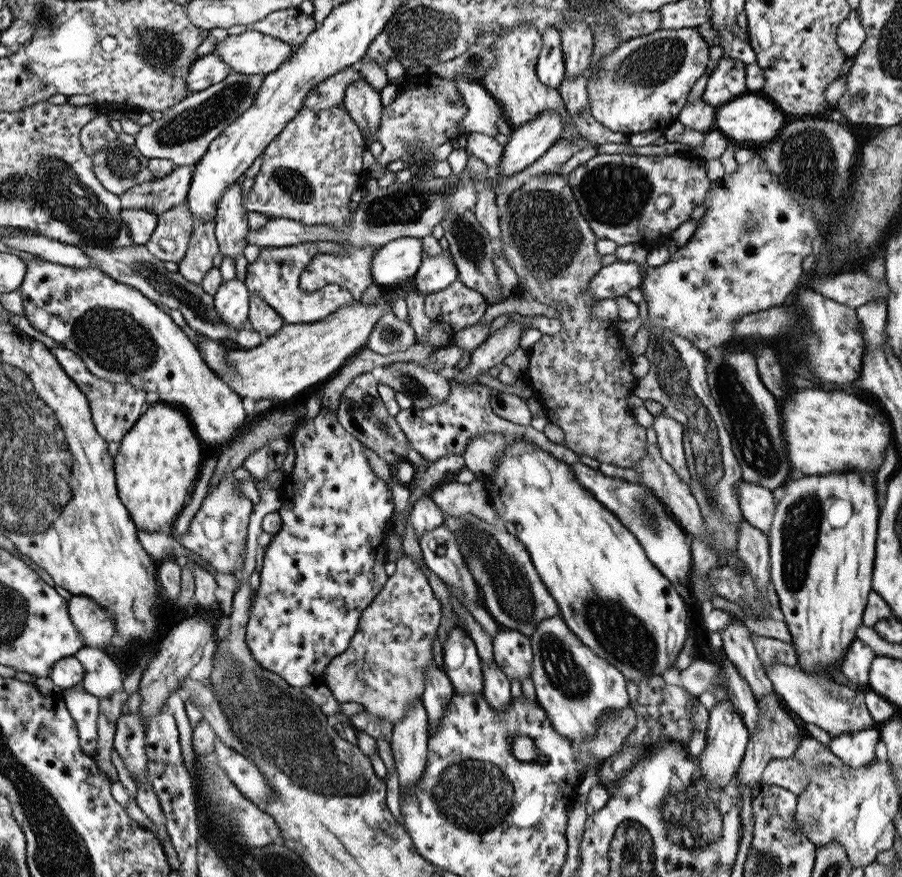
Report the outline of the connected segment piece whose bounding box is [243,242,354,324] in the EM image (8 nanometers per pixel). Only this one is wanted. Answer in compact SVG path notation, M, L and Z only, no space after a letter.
M312 242L292 246L274 246L262 248L254 262L248 264L244 283L251 295L258 293L260 298L266 300L285 323L315 323L326 316L340 310L340 307L354 301L354 296L348 292L346 286L340 284L327 284L324 288L315 291L304 291L300 287L300 280L304 270L310 267L312 259L316 258L319 250Z

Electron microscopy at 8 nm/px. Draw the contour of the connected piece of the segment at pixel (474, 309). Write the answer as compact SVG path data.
M458 280L442 290L428 293L424 310L433 324L455 334L476 324L484 316L489 304L481 292Z

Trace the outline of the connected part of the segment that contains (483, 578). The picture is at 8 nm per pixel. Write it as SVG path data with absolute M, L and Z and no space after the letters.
M472 513L458 515L458 517L445 515L443 525L454 534L464 563L481 588L484 607L500 627L516 629L516 631L530 637L538 628L540 621L559 614L558 604L556 604L554 597L548 592L547 586L536 573L531 556L524 543L521 543L514 535L507 530L494 528L492 523L482 520Z

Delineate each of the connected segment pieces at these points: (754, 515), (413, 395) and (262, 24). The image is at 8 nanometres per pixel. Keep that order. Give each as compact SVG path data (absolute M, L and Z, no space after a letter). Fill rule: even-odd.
M744 480L735 486L735 492L742 517L768 535L777 506L773 492L758 483Z
M414 361L386 365L379 383L408 395L418 410L442 403L451 389L449 380L439 372L426 369Z
M297 8L278 10L255 23L256 32L299 47L317 28L314 16Z

